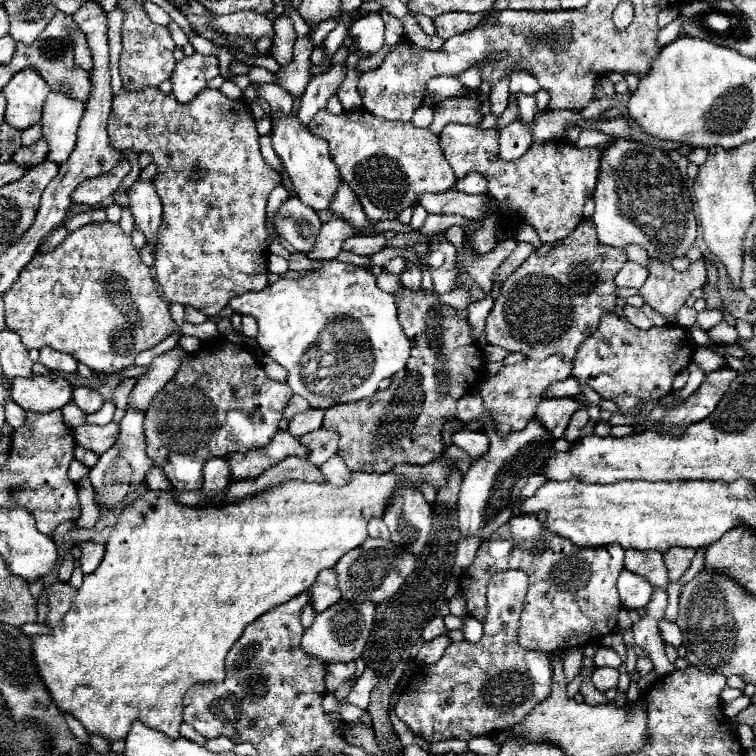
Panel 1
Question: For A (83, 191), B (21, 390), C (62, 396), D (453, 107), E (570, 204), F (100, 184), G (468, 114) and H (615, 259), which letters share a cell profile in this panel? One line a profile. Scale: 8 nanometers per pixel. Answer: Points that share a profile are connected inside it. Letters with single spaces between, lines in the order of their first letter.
A F
B C
D G
E
H

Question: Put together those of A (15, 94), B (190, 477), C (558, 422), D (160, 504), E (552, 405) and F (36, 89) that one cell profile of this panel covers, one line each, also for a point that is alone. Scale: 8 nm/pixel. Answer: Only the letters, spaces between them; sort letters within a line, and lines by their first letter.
A F
B
C E
D

